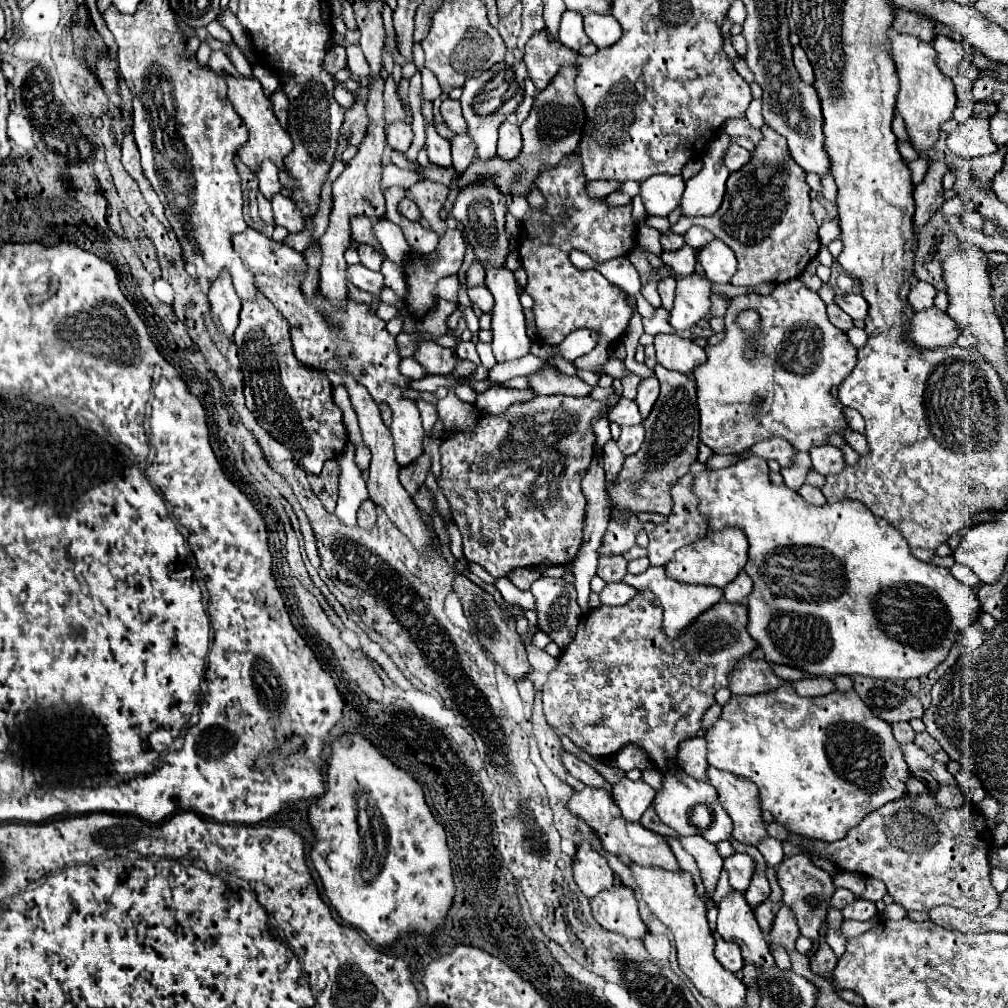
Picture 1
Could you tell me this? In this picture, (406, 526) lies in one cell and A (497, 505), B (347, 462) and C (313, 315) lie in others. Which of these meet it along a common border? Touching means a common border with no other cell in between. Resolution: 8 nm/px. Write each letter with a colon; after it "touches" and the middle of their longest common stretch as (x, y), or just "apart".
A: apart
B: touches (367, 490)
C: touches (362, 385)

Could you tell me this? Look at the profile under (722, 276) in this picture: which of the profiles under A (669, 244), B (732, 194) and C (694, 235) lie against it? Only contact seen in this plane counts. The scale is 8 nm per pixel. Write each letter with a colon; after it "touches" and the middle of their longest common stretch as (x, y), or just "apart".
A: apart
B: touches (732, 251)
C: touches (706, 244)

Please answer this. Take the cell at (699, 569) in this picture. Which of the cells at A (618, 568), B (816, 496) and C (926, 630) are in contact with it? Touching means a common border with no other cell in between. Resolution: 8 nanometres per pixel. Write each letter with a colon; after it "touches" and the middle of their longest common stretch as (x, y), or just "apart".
A: apart
B: apart
C: touches (746, 537)

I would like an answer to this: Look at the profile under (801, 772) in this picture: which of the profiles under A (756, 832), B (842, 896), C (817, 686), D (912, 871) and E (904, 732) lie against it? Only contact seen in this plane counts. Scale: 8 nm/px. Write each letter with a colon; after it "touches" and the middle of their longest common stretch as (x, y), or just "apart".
A: touches (744, 777)
B: apart
C: touches (809, 696)
D: touches (849, 829)
E: touches (893, 735)

